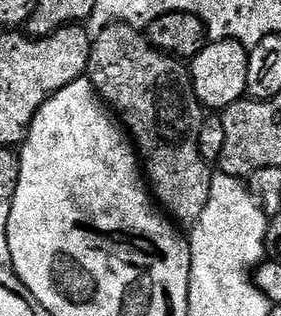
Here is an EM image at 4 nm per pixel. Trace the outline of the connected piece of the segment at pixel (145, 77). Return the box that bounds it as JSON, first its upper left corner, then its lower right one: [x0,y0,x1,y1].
[88,23,214,224]

